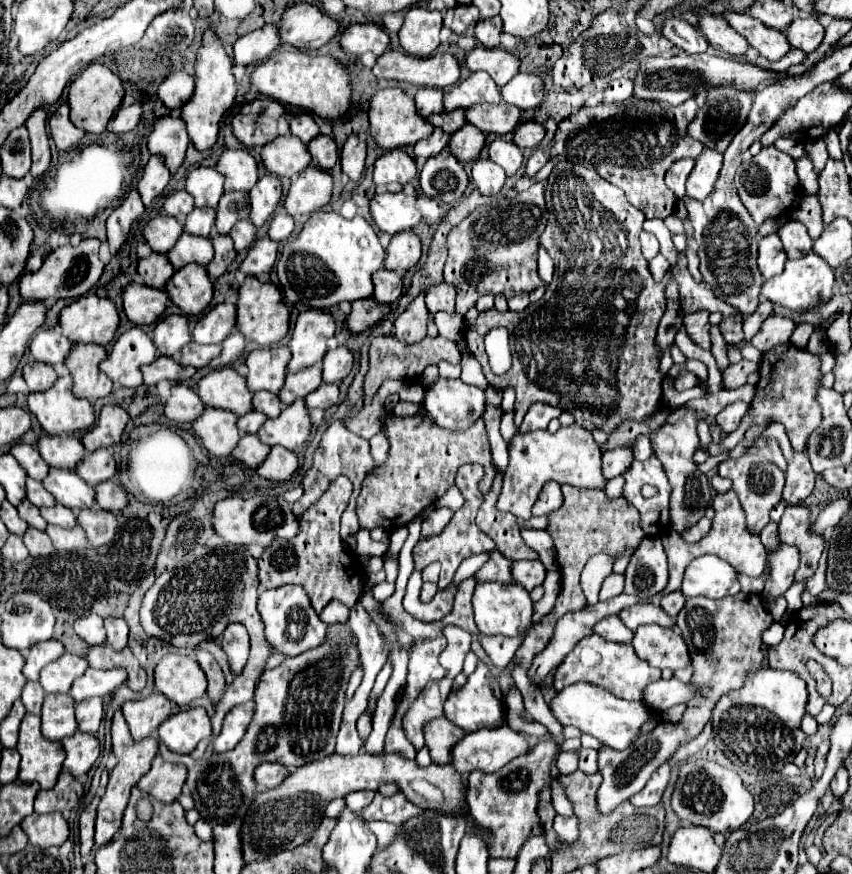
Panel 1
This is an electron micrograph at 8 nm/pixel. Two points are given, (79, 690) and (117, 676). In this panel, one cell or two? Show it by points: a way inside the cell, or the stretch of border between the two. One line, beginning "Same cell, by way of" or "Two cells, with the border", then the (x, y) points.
Same cell, by way of (98, 688)

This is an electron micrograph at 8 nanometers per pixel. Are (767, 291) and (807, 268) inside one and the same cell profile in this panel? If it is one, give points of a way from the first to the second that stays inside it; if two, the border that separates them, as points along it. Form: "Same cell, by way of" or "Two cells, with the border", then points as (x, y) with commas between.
Same cell, by way of (792, 291)

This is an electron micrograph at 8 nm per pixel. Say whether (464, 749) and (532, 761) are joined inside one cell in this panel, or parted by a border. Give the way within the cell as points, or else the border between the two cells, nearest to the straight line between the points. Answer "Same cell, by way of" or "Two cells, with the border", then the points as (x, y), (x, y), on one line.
Two cells, with the border (466, 779), (474, 771), (497, 772), (497, 770), (506, 766), (511, 760), (526, 754), (530, 750), (531, 744)

